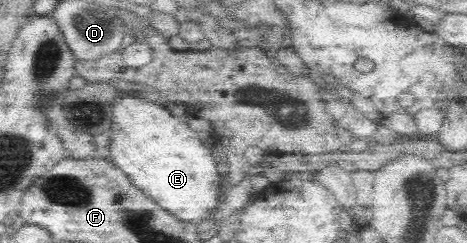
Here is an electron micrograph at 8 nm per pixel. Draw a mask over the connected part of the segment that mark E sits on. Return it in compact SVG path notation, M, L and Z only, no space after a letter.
M138 94L125 95L114 103L114 131L116 135L112 139L112 167L120 169L134 187L138 187L144 195L148 195L158 207L168 211L172 217L176 217L182 223L202 223L215 218L221 203L222 177L216 167L210 149L206 149L196 137L194 131L186 129L186 123L172 117L166 109L162 109L156 103L148 103Z

